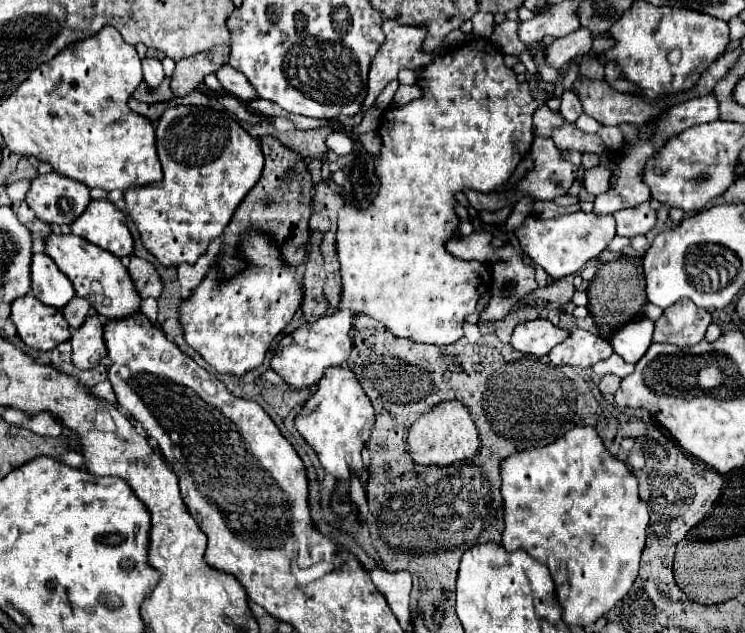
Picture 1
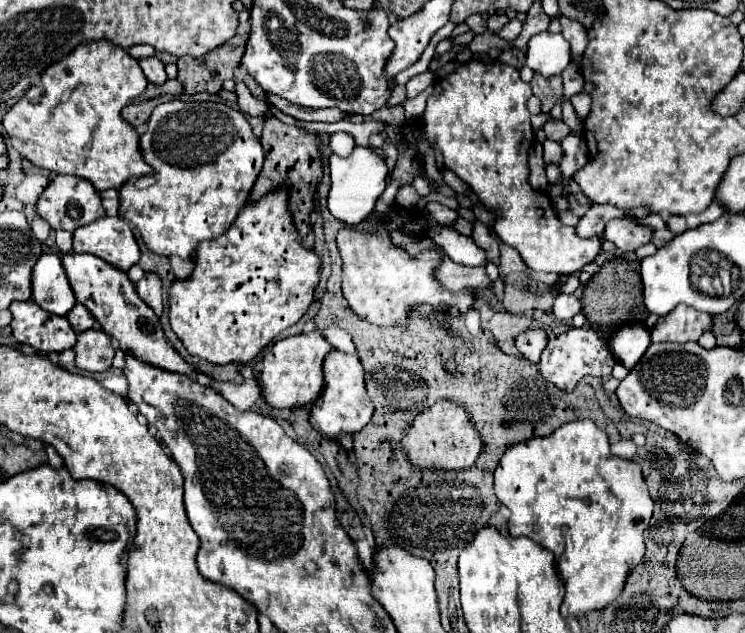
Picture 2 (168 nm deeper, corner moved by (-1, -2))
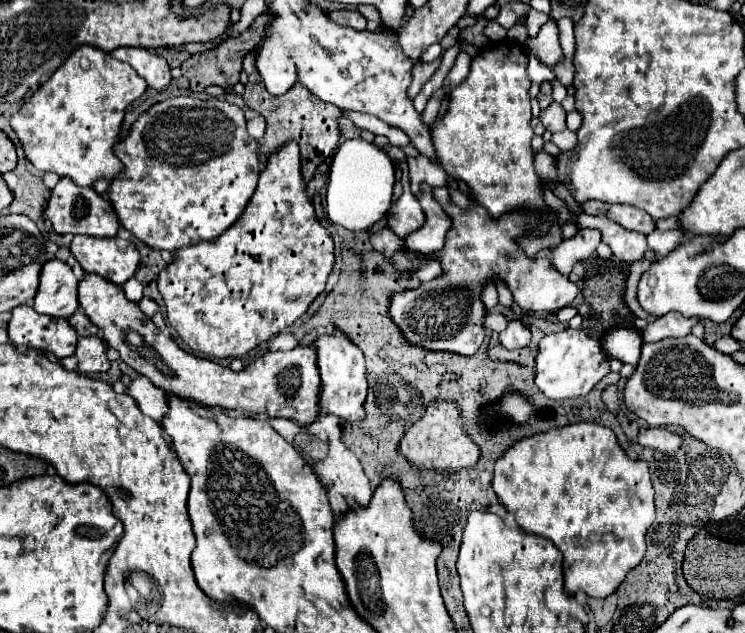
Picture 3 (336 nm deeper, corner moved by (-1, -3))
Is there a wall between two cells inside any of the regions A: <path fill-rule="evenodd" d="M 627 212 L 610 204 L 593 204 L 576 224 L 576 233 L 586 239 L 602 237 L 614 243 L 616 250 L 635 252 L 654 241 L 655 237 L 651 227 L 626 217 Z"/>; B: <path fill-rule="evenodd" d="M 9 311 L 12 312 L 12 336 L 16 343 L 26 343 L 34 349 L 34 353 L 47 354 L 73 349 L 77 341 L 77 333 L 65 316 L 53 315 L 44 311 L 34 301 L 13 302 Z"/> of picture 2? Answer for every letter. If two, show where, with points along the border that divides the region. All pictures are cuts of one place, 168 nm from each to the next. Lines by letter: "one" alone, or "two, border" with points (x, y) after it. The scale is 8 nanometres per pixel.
A: two, border (625, 217), (611, 219), (604, 226), (602, 236)
B: one

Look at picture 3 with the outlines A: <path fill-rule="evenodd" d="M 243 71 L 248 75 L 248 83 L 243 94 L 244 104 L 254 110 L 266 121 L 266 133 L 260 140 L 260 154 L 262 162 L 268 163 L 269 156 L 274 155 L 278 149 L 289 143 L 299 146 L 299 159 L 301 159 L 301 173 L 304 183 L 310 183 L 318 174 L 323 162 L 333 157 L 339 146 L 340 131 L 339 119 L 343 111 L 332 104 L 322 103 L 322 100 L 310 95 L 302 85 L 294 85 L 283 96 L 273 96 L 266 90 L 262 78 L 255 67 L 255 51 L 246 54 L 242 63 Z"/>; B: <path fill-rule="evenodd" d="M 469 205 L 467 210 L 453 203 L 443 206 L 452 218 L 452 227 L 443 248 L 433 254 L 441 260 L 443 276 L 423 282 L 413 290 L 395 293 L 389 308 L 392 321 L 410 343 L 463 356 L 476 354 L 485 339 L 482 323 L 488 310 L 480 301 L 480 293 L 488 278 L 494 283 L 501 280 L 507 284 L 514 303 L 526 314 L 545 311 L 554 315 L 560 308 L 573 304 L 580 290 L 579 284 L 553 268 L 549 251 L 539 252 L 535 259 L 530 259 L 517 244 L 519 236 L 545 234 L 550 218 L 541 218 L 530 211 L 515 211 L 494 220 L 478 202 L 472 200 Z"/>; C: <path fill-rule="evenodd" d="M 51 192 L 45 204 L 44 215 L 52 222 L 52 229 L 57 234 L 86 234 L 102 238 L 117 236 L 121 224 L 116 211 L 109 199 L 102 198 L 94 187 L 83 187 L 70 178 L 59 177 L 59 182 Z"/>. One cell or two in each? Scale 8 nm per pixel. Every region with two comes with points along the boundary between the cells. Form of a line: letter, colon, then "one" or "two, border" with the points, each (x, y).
A: one
B: one
C: one

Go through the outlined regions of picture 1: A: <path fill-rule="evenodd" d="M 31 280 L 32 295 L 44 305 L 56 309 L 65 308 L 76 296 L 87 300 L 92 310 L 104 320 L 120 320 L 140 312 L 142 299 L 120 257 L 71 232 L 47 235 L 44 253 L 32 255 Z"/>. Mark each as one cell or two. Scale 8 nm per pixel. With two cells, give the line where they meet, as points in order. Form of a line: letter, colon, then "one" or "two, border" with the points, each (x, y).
A: two, border (44, 253), (68, 279), (76, 295)

